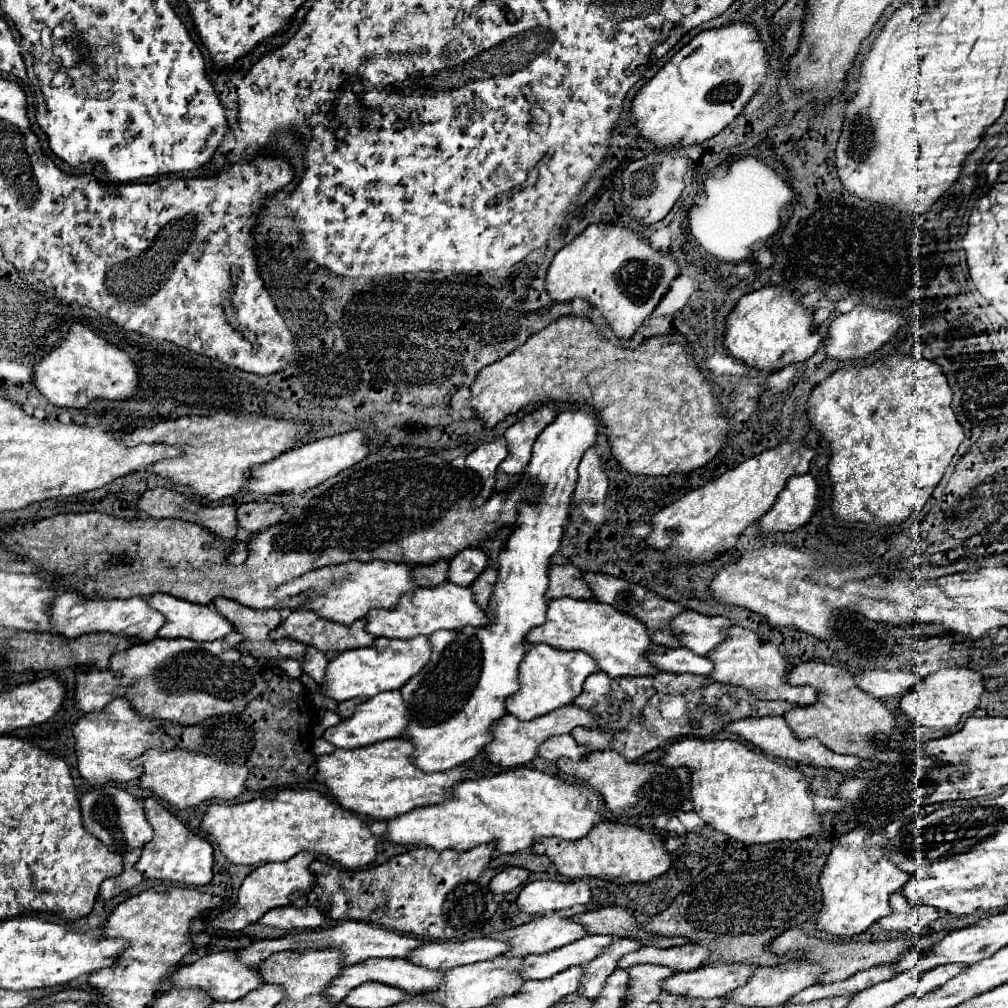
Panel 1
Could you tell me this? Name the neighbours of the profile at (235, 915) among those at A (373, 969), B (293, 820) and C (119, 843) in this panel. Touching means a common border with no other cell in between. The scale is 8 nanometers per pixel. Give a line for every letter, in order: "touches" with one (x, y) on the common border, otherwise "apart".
A: apart
B: touches (289, 858)
C: apart

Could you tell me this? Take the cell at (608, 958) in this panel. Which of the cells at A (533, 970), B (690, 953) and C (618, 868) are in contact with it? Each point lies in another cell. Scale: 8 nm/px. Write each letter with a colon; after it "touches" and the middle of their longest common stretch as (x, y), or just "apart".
A: touches (600, 953)
B: touches (628, 953)
C: apart

